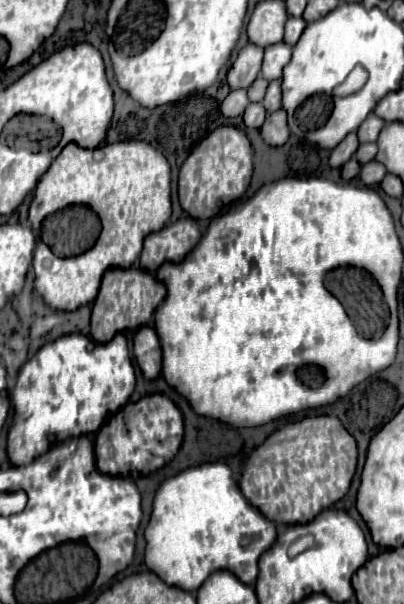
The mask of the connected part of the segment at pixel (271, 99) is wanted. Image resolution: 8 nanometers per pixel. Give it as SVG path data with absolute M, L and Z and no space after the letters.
M272 80L270 82L270 86L268 86L268 90L266 90L266 96L264 96L264 100L262 100L262 104L264 104L264 108L266 108L266 112L270 114L270 112L276 112L276 110L280 110L282 108L282 90L280 90L280 80Z

